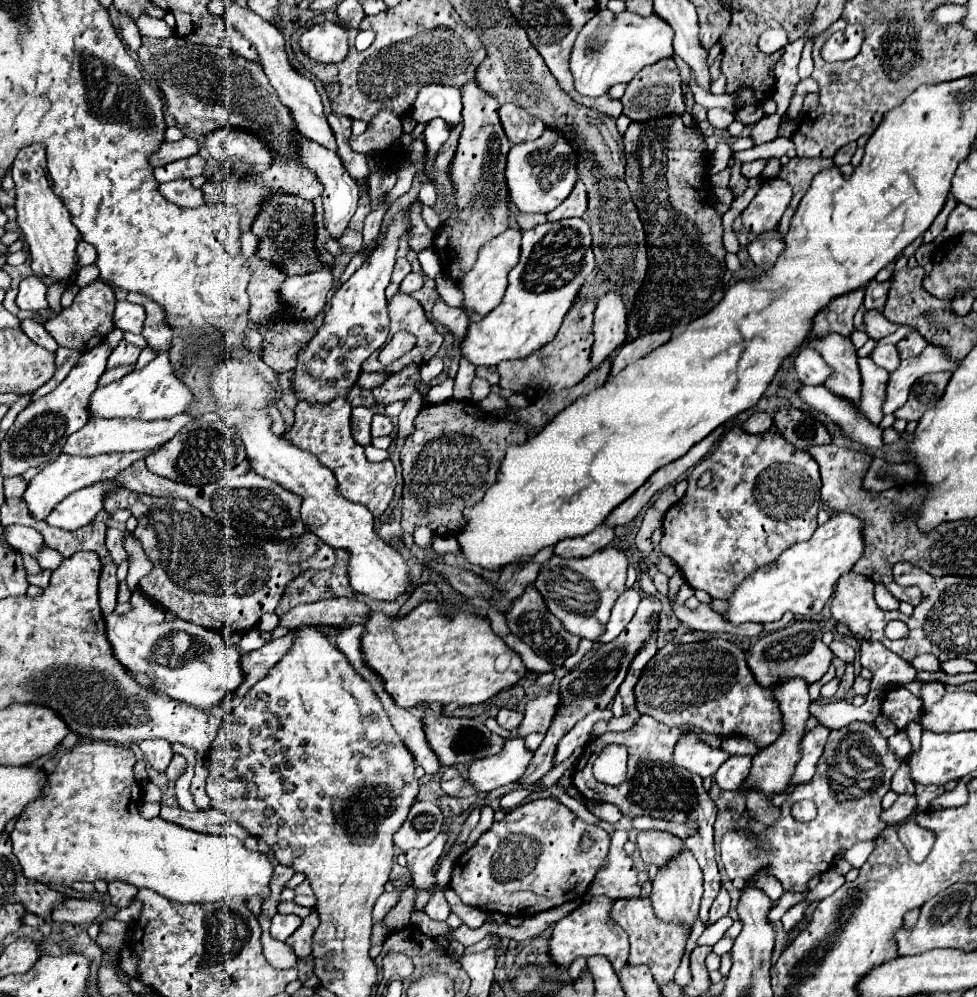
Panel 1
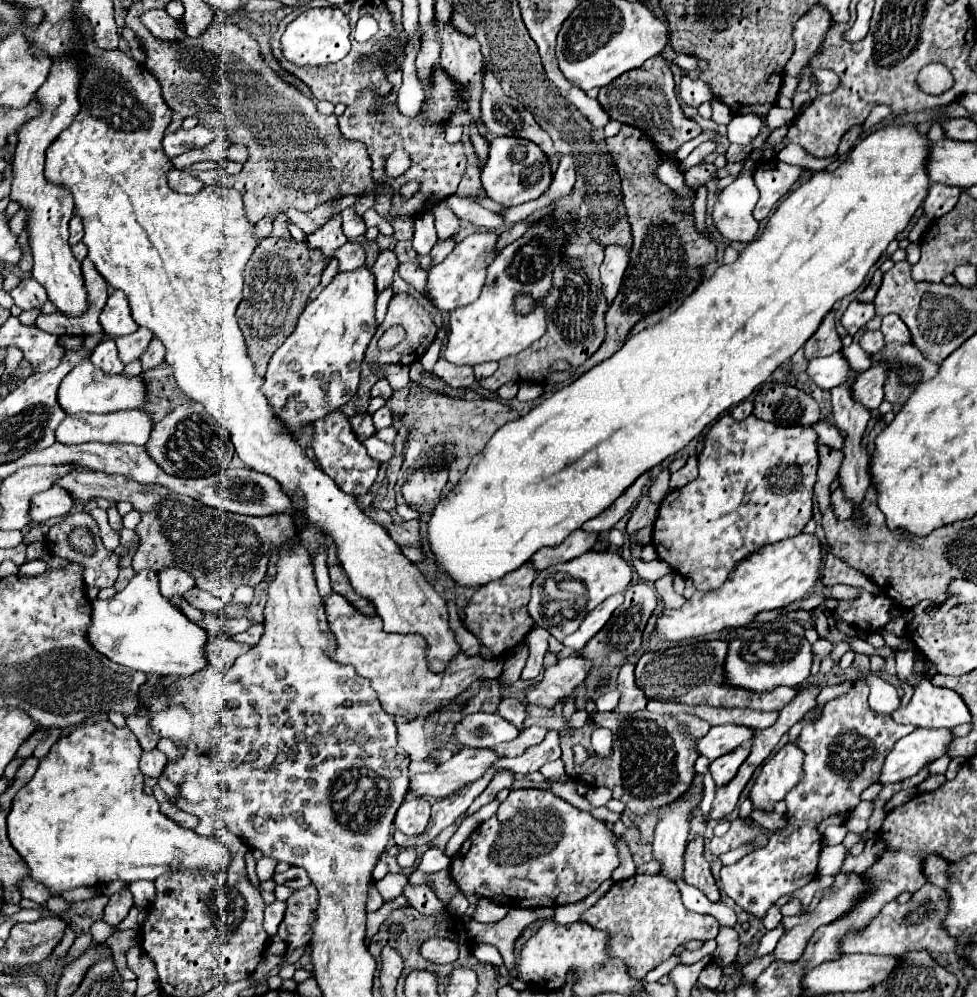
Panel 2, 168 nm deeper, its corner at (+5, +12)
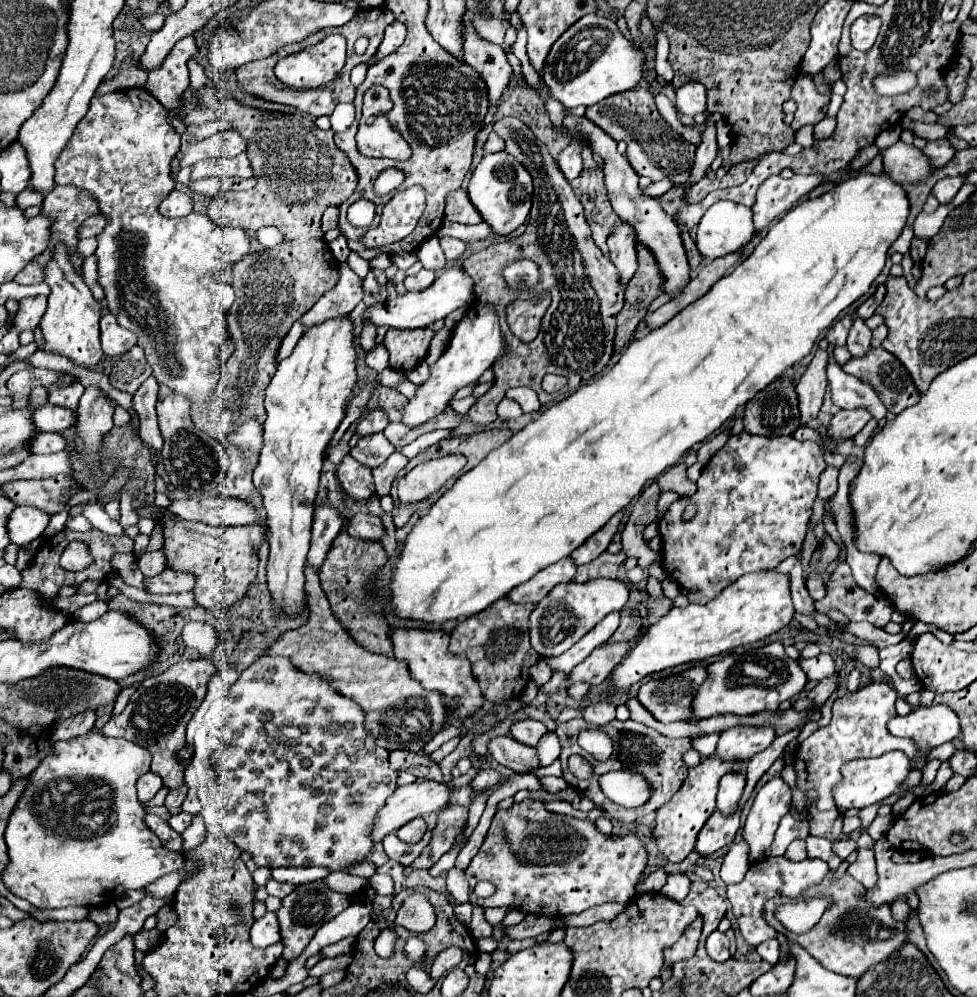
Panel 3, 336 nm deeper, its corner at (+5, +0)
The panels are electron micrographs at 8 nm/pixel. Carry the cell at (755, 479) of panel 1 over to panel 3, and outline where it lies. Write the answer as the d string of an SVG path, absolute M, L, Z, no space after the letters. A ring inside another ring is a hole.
M748 432L730 436L726 446L702 470L696 494L672 502L660 520L662 566L666 576L686 590L690 602L706 604L740 576L774 570L782 560L796 556L808 530L812 504L818 494L818 478L824 468L826 462L816 442L800 442L792 436L752 436ZM688 504L696 504L698 514L694 520L684 522L682 512Z

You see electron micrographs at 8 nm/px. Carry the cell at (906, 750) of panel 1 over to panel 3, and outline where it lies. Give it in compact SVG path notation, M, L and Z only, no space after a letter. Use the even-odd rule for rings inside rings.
M916 706L910 714L890 720L888 732L898 738L910 738L920 752L928 752L928 748L954 740L960 734L960 722L948 706Z

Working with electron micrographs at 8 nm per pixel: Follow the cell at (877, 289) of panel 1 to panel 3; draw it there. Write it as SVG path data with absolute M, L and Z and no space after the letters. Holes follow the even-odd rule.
M880 284L878 286L878 290L874 292L874 296L870 296L866 302L862 302L860 306L858 306L858 310L856 310L856 314L860 316L860 318L870 318L874 312L876 312L876 308L880 306L880 302L884 300L884 294L886 294L886 288L884 288L884 284Z

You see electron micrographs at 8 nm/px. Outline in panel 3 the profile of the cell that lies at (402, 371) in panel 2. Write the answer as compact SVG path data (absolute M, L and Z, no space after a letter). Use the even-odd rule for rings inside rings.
M378 344L374 352L368 352L366 364L368 364L374 372L382 372L382 370L388 366L388 352L384 350L382 344Z

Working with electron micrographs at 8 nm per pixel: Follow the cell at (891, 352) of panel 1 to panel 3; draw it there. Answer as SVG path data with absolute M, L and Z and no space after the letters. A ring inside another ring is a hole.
M854 316L852 328L850 328L848 340L846 340L846 346L848 346L850 354L852 356L864 356L864 352L870 350L870 338L872 338L870 328L864 324L862 318Z

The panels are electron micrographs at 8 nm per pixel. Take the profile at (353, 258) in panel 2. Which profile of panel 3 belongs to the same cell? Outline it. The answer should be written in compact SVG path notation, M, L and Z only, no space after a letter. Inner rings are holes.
M340 264L338 268L340 272L340 280L338 284L328 290L316 304L314 308L310 308L304 316L302 316L302 326L304 330L322 324L324 320L330 318L340 318L340 316L348 316L354 306L362 300L362 280L348 268L348 264Z

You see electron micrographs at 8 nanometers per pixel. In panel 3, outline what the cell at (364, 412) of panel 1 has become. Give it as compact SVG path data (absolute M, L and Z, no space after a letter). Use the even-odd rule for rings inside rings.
M372 434L372 436L360 438L356 448L352 448L350 456L368 468L376 468L384 464L392 452L394 452L394 446L382 434Z

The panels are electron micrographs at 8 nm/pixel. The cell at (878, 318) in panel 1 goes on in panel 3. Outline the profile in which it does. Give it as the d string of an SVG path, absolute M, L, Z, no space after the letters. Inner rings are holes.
M844 314L844 316L838 318L836 324L826 332L826 340L828 340L832 346L844 346L850 326L852 326L852 316Z

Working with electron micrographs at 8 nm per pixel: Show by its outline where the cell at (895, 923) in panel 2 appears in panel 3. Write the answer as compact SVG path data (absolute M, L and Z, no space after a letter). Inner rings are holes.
M808 836L806 838L808 844L808 858L820 858L824 862L828 862L830 870L828 876L822 880L820 884L820 892L826 894L828 898L832 898L832 904L824 910L820 922L808 930L806 934L792 934L788 932L776 920L772 908L776 908L780 904L785 904L787 898L775 897L771 900L766 900L764 904L764 920L776 930L794 940L796 944L800 944L802 948L808 950L808 954L812 958L816 958L824 968L842 974L842 976L852 976L852 978L860 978L870 966L886 960L892 952L896 952L902 942L908 938L908 930L902 928L900 922L896 922L890 916L890 908L886 904L868 904L868 900L864 898L866 888L854 880L850 874L844 874L840 878L834 878L834 872L838 870L838 866L842 864L842 860L832 852L832 842L826 838L816 838L816 836Z

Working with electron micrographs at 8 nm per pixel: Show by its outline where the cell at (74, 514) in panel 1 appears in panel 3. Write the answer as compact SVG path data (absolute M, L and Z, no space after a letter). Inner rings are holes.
M32 506L14 508L12 516L8 516L10 542L16 546L30 544L44 532L44 528L48 526L48 520L50 516L44 510L38 510Z

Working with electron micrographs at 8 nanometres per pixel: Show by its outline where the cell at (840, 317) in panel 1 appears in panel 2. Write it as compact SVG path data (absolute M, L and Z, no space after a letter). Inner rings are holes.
M836 310L828 312L828 316L824 316L820 328L816 330L816 334L810 336L810 340L804 344L806 348L806 358L814 358L814 356L828 356L834 354L842 348L842 340L840 334L836 332Z

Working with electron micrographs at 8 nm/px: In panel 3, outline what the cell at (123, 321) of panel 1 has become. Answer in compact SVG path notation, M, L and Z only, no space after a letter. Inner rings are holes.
M104 314L100 320L100 340L106 356L122 356L136 344L136 334L122 328L114 314Z

